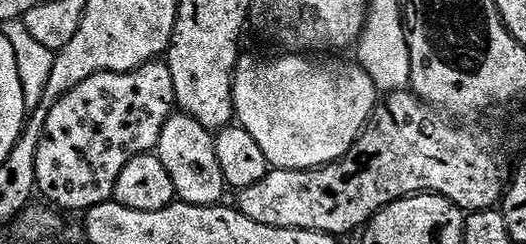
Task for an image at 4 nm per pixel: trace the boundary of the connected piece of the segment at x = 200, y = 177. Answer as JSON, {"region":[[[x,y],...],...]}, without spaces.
{"region":[[[172,114],[163,127],[157,155],[161,166],[169,170],[169,178],[173,178],[173,190],[182,203],[215,206],[222,201],[219,199],[223,196],[225,181],[217,162],[215,141],[212,133],[202,127],[195,117]]]}

